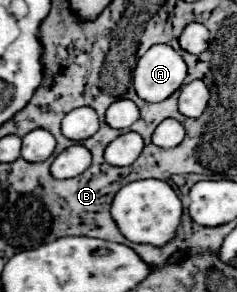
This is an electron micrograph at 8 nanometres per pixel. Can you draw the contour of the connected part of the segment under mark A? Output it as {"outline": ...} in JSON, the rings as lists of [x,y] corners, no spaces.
{"outline":[[[167,44],[149,48],[133,70],[133,86],[141,100],[163,102],[169,98],[185,80],[185,60]]]}

